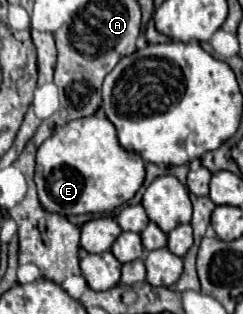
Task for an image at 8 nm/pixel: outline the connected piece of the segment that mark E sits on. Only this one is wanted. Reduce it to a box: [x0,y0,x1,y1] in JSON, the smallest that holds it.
[34,115,144,217]

